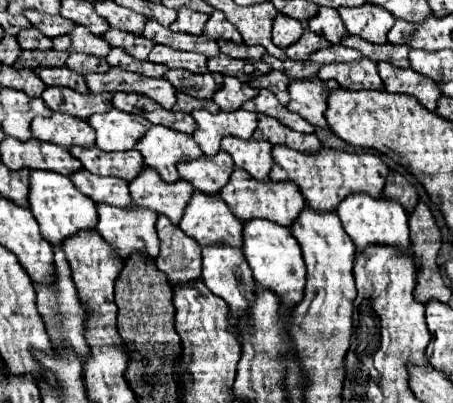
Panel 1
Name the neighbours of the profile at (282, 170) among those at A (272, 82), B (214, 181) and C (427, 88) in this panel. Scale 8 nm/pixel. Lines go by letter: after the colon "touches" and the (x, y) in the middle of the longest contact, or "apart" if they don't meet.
A: apart
B: apart
C: apart

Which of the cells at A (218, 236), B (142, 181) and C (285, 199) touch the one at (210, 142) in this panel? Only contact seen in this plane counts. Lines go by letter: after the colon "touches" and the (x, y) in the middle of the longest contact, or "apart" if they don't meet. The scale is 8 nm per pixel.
A: apart
B: apart
C: apart

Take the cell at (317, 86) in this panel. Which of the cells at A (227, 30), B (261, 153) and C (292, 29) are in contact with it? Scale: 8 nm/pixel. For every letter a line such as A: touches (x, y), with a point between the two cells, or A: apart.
A: apart
B: apart
C: apart

